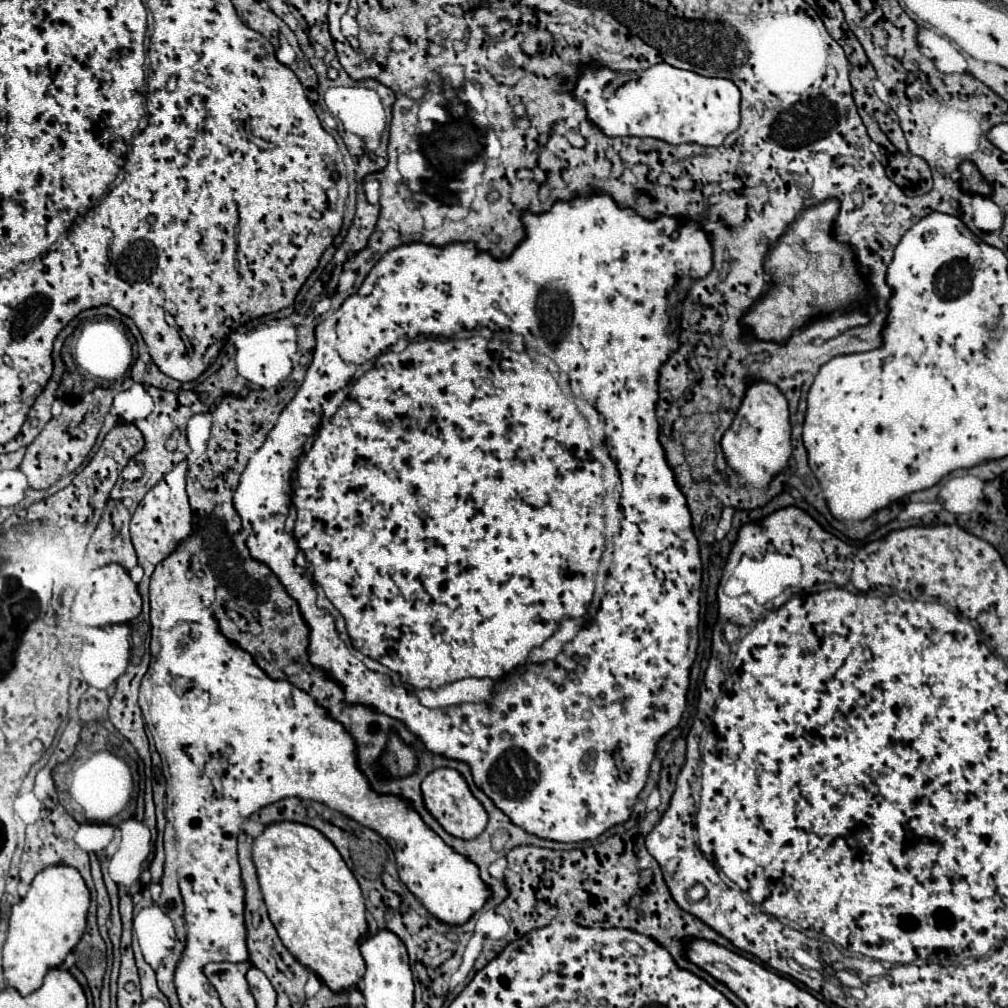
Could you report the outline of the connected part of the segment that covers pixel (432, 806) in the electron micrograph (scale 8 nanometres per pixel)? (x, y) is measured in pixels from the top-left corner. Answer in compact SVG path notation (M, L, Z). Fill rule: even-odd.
M434 769L422 781L422 797L424 797L424 807L432 813L432 817L436 817L436 821L440 821L440 825L444 827L446 833L460 837L460 839L472 839L484 831L488 815L486 815L484 807L474 799L474 795L470 793L466 781L462 779L462 775L458 771Z

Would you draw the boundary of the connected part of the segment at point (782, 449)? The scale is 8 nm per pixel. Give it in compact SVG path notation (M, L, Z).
M752 381L748 385L742 405L722 437L722 449L728 465L746 481L748 489L764 489L788 465L792 455L788 401L776 385L766 381Z

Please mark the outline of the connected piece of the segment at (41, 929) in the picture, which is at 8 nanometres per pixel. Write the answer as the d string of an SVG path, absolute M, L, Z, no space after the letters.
M50 865L42 869L30 883L26 897L12 907L2 959L6 983L18 989L20 995L36 991L46 971L58 967L80 941L86 927L88 905L90 891L76 869L70 865Z

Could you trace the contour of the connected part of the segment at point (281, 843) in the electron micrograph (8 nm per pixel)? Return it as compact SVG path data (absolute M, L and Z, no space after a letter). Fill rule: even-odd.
M282 821L268 825L264 833L254 839L252 855L270 921L274 923L284 947L304 967L316 973L330 991L340 993L356 987L364 975L360 941L368 935L368 923L366 923L364 897L358 887L358 881L344 863L344 859L340 857L340 853L336 851L336 847L314 827Z

